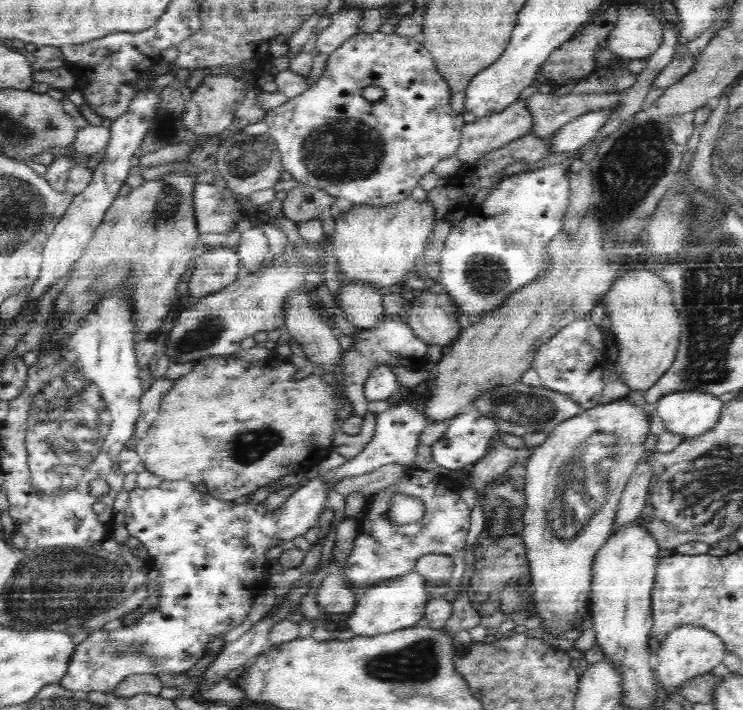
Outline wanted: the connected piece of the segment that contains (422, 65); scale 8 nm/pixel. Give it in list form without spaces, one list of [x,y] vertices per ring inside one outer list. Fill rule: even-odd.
[[[356,31],[352,36],[344,40],[334,52],[327,55],[325,67],[312,86],[288,99],[281,106],[266,112],[264,120],[268,124],[269,134],[272,134],[272,137],[276,140],[285,170],[291,173],[294,179],[302,184],[310,184],[315,188],[322,188],[329,194],[334,194],[336,198],[348,198],[353,203],[391,203],[411,195],[412,190],[418,185],[418,181],[423,175],[432,171],[434,166],[440,161],[455,157],[456,148],[460,144],[460,129],[464,126],[464,121],[462,121],[461,114],[454,112],[451,108],[449,101],[451,93],[448,81],[436,67],[434,55],[424,46],[420,37],[401,35],[396,32],[385,34],[381,31],[370,33]],[[369,84],[378,84],[378,86],[382,86],[388,91],[388,96],[386,96],[384,102],[372,105],[364,102],[358,96],[359,90]]]

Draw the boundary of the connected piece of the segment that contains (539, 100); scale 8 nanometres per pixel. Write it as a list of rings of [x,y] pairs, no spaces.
[[[539,92],[525,98],[526,111],[539,136],[557,132],[579,116],[608,108],[620,93],[598,94],[598,96],[556,96],[552,92]]]

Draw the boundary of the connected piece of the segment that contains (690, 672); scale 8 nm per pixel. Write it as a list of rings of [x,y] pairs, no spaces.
[[[680,623],[664,636],[664,640],[658,642],[653,655],[653,670],[656,672],[664,690],[675,692],[676,686],[688,677],[709,673],[710,670],[722,664],[726,647],[724,640],[715,634],[708,626],[700,626],[698,623]]]

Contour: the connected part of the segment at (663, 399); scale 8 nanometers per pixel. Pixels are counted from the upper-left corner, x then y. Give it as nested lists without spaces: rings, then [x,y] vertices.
[[[668,390],[660,396],[654,402],[655,411],[658,416],[664,421],[666,429],[674,431],[676,433],[684,433],[684,438],[696,433],[704,432],[708,430],[718,420],[720,411],[723,407],[723,401],[714,394],[707,392],[706,390]]]

